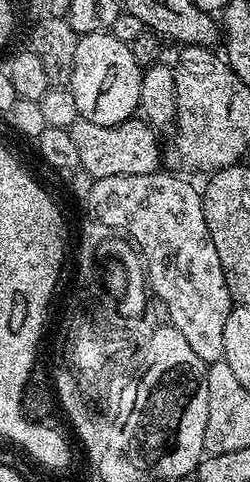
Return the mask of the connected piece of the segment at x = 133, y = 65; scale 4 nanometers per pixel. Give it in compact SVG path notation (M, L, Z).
M112 31L84 33L75 46L75 66L67 85L75 98L78 117L99 126L115 126L130 119L138 111L142 71L129 45L119 42Z

